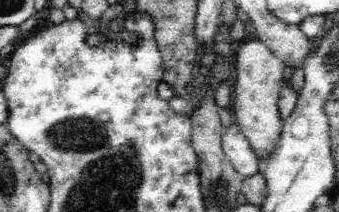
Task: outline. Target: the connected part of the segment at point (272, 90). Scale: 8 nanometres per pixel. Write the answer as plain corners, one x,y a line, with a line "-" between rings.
256,37
244,38
235,46
234,67
236,67
236,87
231,109
240,131
250,142
261,165
269,158
270,151
277,146
282,131
281,115
278,114
278,99
284,87
285,65
273,55
273,51

